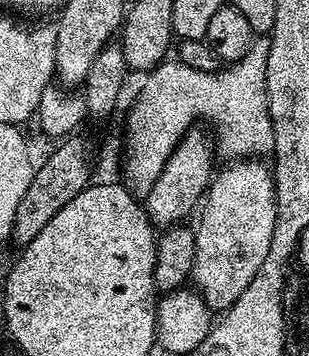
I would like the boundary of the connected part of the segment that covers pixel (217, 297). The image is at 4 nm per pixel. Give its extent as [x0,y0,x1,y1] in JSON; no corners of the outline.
[190,159,277,312]

